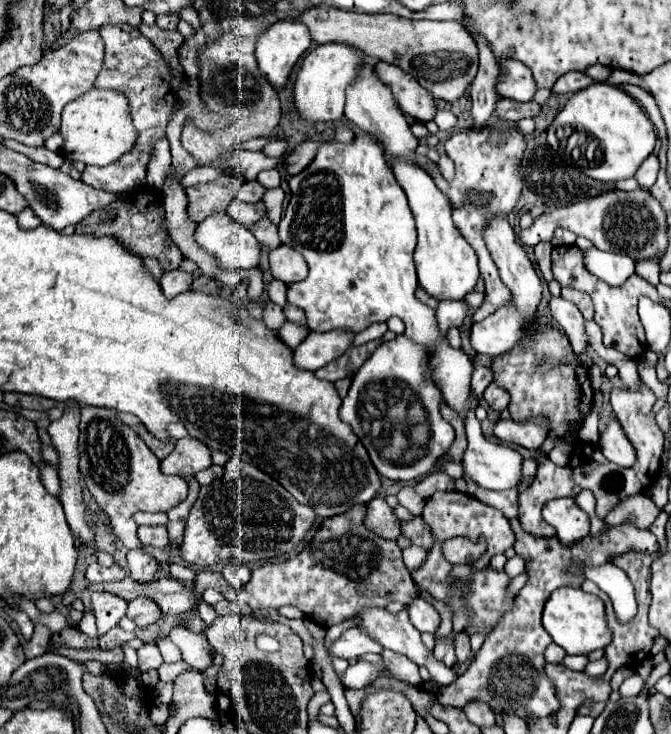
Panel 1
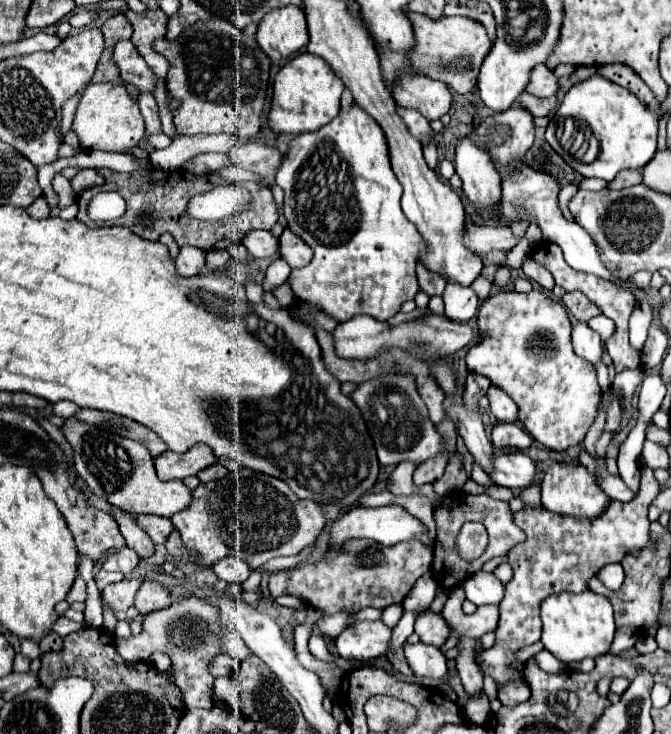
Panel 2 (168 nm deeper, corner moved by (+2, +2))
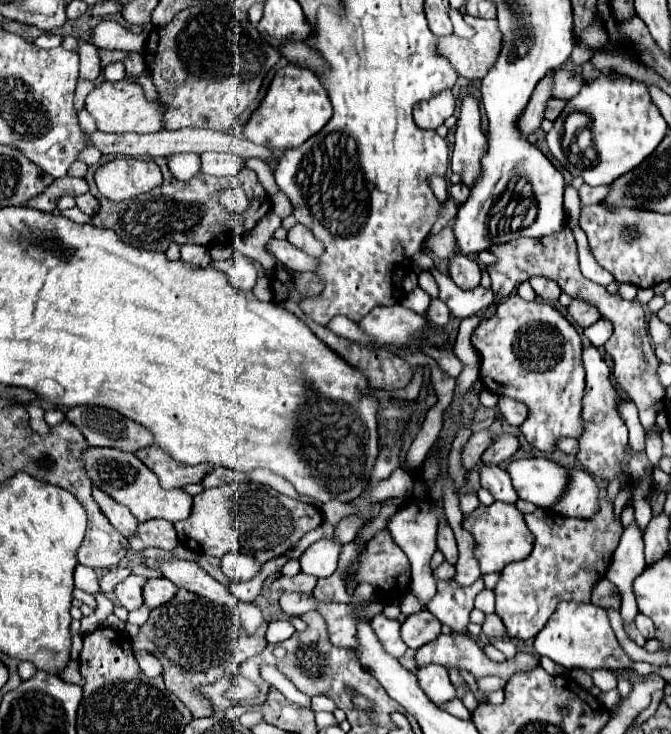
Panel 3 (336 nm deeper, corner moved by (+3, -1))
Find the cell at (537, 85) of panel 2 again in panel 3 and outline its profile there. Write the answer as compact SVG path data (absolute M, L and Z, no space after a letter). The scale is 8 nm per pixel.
M558 69L554 73L554 97L558 99L572 99L580 89L582 85L586 83L586 79L576 73L576 71L568 71L568 69Z

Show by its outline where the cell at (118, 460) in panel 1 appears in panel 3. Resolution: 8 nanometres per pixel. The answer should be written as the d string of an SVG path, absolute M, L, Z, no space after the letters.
M88 447L84 451L84 465L88 469L88 475L96 487L100 487L104 493L108 493L118 503L126 505L132 515L138 521L148 519L166 519L166 521L182 521L188 519L192 513L192 495L188 495L182 489L166 491L160 487L158 477L134 455L118 449L92 449Z

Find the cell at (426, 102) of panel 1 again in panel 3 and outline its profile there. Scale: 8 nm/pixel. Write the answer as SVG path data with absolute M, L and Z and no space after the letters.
M452 91L438 93L430 101L422 101L414 109L414 123L420 129L436 129L454 113L454 107L456 107L456 101L452 97Z

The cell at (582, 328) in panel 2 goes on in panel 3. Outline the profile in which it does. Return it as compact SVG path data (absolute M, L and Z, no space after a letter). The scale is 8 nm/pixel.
M586 347L582 353L582 361L586 367L586 389L582 397L582 433L578 437L578 453L576 459L584 471L590 475L602 479L602 481L612 481L620 477L622 485L620 489L630 491L628 505L632 505L634 497L634 487L638 487L644 479L652 477L652 465L646 459L646 453L634 451L628 445L628 429L622 417L618 415L618 391L614 385L610 385L610 369L600 357L596 347Z

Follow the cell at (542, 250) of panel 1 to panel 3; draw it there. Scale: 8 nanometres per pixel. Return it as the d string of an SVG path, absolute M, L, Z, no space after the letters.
M532 277L530 285L532 285L532 289L536 291L536 295L542 297L544 301L556 303L558 297L560 297L560 293L562 293L560 287L558 287L552 279L546 279L546 277Z

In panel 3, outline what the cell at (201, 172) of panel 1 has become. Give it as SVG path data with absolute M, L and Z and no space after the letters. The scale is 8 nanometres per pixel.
M280 191L280 193L276 193L276 195L274 195L274 197L270 197L270 199L272 199L272 211L276 211L276 215L280 215L282 219L292 215L292 203L288 201L288 197L286 197L282 191Z

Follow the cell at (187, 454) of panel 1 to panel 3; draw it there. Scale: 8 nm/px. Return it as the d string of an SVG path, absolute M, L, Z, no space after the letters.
M156 443L148 445L144 449L138 449L136 457L148 469L152 469L158 475L160 485L164 489L180 489L180 487L190 485L190 483L200 483L202 477L212 471L212 465L208 465L208 463L206 465L194 465L194 467L192 465L182 465L182 463L174 461Z

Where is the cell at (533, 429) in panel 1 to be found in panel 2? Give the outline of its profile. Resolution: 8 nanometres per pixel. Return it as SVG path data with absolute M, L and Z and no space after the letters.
M497 422L495 428L493 428L493 436L491 436L491 442L497 446L497 448L505 448L505 446L513 446L513 448L519 448L519 450L527 450L531 444L533 444L533 438L521 430L519 424L501 424Z

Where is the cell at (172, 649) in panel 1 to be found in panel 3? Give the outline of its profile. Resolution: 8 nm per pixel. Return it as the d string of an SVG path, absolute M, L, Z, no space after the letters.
M138 651L138 653L136 653L136 661L138 661L140 669L142 669L146 675L150 675L150 677L156 677L156 675L162 673L160 661L156 661L156 657L152 657L148 651Z

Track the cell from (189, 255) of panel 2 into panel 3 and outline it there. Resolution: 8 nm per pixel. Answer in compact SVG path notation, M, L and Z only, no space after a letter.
M182 245L182 261L196 265L196 267L208 267L210 265L210 253L202 245Z

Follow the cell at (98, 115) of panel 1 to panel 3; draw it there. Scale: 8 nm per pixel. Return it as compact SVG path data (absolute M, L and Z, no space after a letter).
M104 81L100 87L92 89L86 97L86 111L96 119L98 129L104 133L156 133L164 129L164 109L160 105L160 99L146 99L144 89L128 81Z

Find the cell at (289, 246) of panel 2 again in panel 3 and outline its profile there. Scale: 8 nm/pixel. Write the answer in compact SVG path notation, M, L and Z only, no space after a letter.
M296 223L290 231L288 231L288 241L300 249L306 249L308 255L316 255L320 257L324 253L324 245L322 241L318 241L312 231L300 223Z

